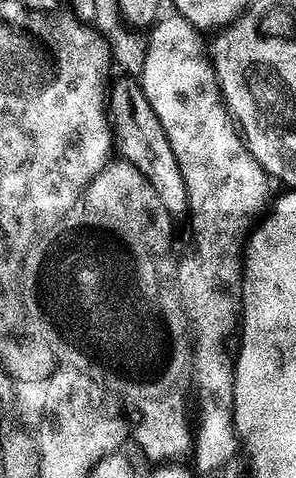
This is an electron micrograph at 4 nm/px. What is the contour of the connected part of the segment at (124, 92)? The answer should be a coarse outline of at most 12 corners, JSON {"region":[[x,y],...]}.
{"region":[[139,82],[110,95],[122,159],[154,185],[173,220],[188,213],[186,181]]}

